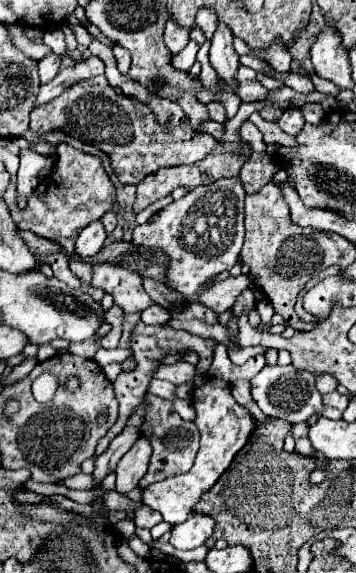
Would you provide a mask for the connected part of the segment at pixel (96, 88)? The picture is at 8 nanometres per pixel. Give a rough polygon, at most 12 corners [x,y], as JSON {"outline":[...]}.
{"outline":[[104,75],[30,113],[110,157],[120,183],[192,165],[216,147],[188,121],[164,127]]}

